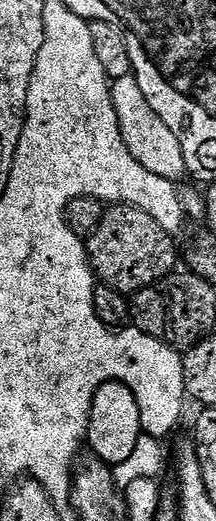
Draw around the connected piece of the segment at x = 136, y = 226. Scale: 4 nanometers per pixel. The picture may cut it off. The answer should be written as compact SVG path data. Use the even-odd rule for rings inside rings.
M119 205L107 208L102 214L100 227L89 234L86 241L86 256L90 259L90 268L101 284L116 291L133 295L149 285L165 282L175 272L180 261L180 249L174 246L175 238L160 223L135 205Z

